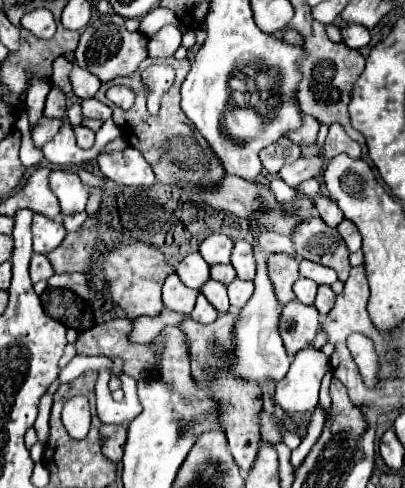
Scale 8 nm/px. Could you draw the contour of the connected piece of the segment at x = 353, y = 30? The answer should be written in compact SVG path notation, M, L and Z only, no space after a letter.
M351 23L341 33L343 33L343 43L351 49L361 49L361 47L369 45L369 41L371 41L371 35L369 35L367 27L363 27L363 25Z

